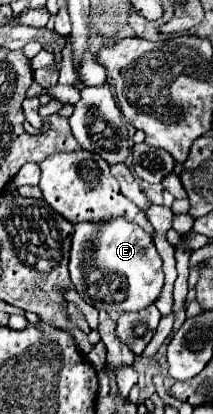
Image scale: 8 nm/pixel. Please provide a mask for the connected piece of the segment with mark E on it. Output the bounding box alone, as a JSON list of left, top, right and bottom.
[70,219,164,313]

